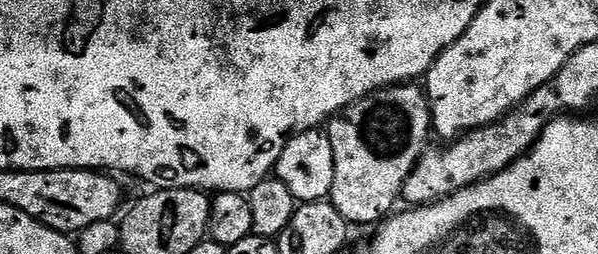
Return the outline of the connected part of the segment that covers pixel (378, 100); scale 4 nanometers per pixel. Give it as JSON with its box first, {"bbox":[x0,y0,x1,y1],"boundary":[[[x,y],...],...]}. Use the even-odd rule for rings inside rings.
{"bbox":[328,82,432,226],"boundary":[[[413,82],[364,96],[328,121],[331,154],[335,154],[335,182],[331,182],[329,200],[350,226],[376,225],[396,209],[407,178],[430,147],[432,126],[429,97]]]}

